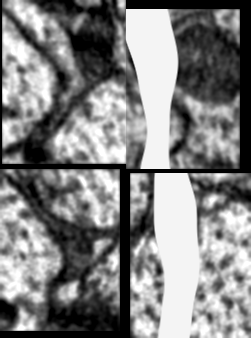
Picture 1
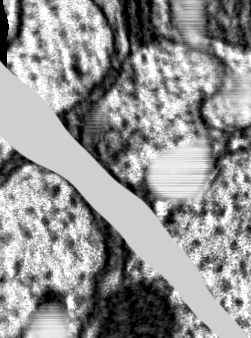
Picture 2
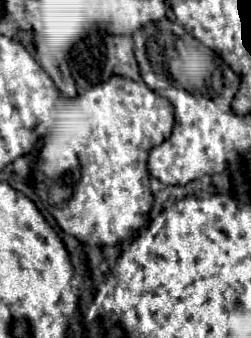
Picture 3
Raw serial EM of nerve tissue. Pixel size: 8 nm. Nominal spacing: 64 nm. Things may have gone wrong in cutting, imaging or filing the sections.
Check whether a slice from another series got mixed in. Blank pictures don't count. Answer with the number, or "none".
none

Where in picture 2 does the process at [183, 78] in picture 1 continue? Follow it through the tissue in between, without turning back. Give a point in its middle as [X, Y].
[241, 32]

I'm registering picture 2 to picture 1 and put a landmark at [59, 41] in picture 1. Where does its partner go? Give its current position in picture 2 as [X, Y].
[111, 1]

